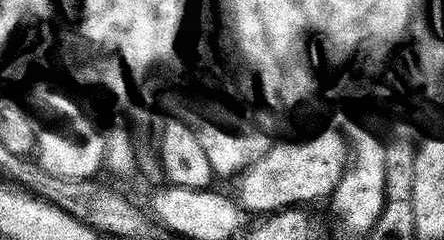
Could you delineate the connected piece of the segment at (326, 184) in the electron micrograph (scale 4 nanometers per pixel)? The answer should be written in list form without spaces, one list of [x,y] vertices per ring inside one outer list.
[[[324,129],[314,137],[296,143],[271,144],[267,153],[261,159],[253,163],[251,167],[241,174],[239,178],[237,202],[242,209],[252,213],[268,215],[279,210],[288,209],[297,205],[304,205],[308,201],[329,198],[338,181],[344,175],[344,168],[348,165],[348,141],[344,133],[339,129]]]

